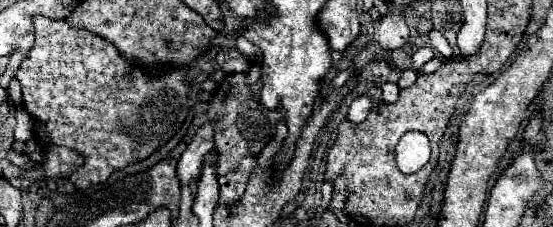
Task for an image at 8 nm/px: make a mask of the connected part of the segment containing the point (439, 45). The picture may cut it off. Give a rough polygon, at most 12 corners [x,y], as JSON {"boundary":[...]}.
{"boundary":[[440,31],[429,33],[432,47],[447,59],[452,48]]}

